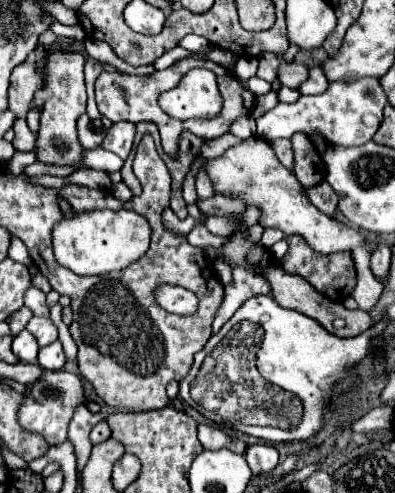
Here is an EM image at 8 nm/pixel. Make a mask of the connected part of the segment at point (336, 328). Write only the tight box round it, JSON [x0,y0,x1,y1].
[262,266,372,336]

